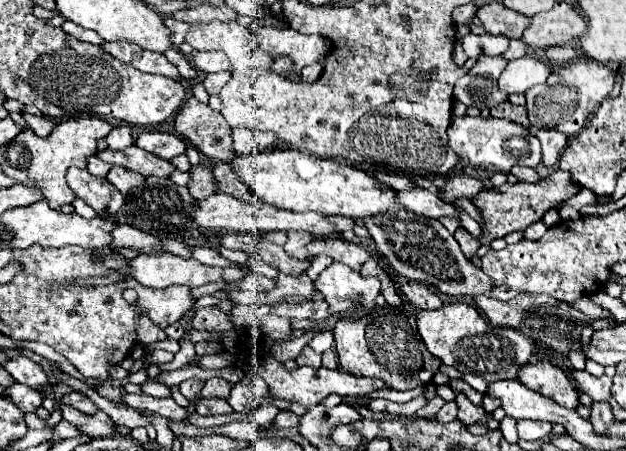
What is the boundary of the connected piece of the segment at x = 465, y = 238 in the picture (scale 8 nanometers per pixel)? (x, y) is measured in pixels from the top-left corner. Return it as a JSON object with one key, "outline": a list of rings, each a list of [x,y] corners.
{"outline":[[[463,226],[457,228],[457,232],[455,232],[453,236],[455,236],[455,240],[461,244],[461,250],[463,250],[465,258],[467,258],[467,260],[473,260],[473,256],[477,254],[481,242],[479,242],[475,236],[471,236]]]}

